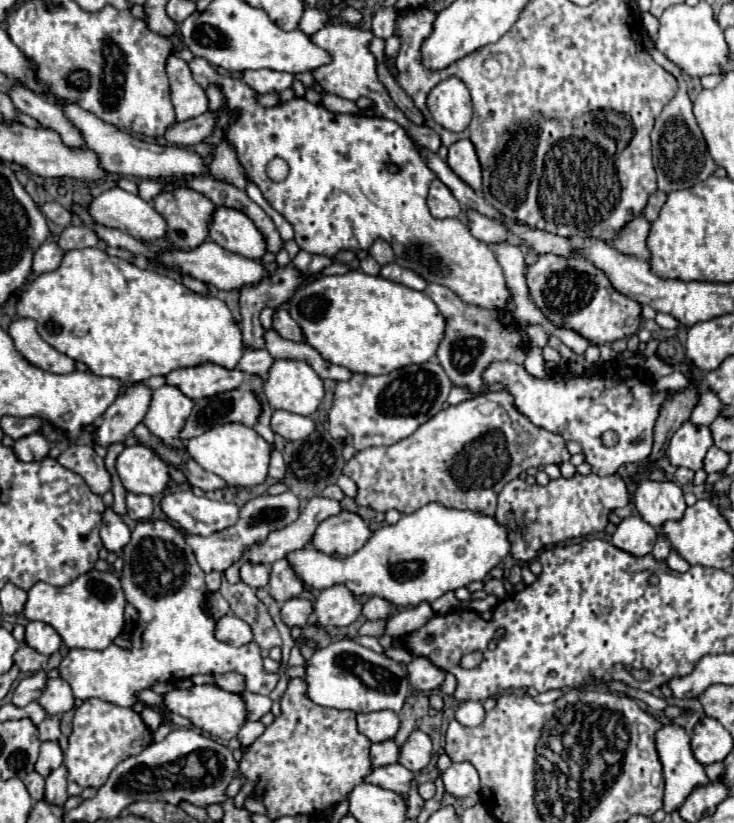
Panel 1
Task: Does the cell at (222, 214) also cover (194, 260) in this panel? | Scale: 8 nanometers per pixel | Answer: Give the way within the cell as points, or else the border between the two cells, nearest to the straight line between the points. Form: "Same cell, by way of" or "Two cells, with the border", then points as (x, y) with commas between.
Two cells, with the border (209, 239), (222, 246), (222, 248), (234, 252), (234, 254), (250, 258), (250, 260), (262, 261)

